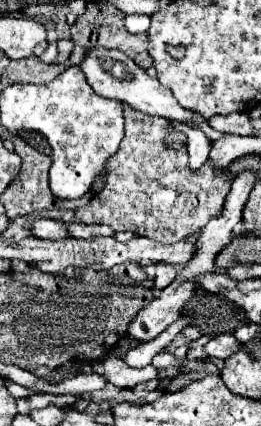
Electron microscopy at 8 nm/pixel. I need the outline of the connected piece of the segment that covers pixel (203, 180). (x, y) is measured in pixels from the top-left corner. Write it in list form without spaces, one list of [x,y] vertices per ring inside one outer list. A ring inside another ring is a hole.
[[[124,105],[124,117],[124,139],[104,169],[106,185],[88,205],[76,209],[74,217],[82,223],[106,223],[114,231],[132,231],[160,243],[174,243],[198,233],[212,217],[220,215],[234,179],[232,171],[212,169],[208,161],[196,171],[190,169],[186,145],[172,149],[166,141],[172,133],[168,119],[150,117],[128,105]]]

